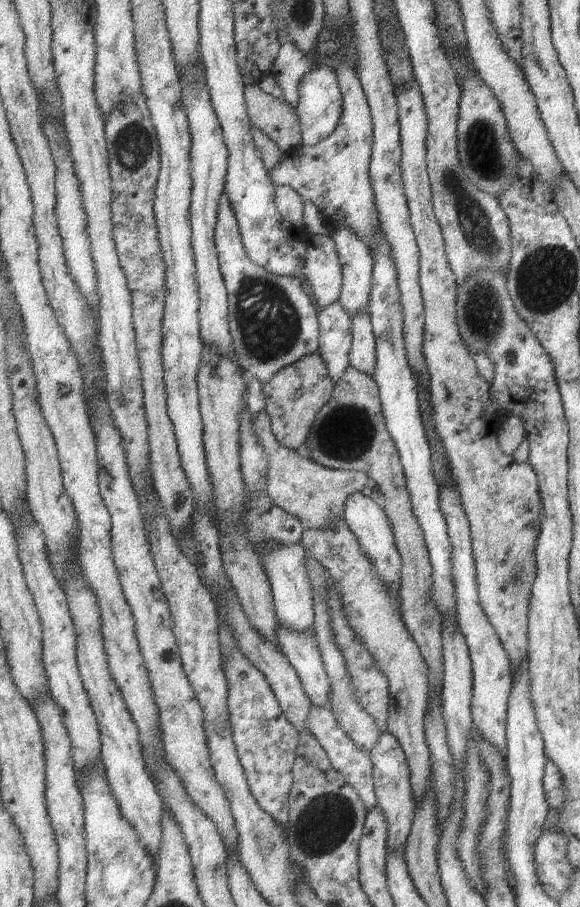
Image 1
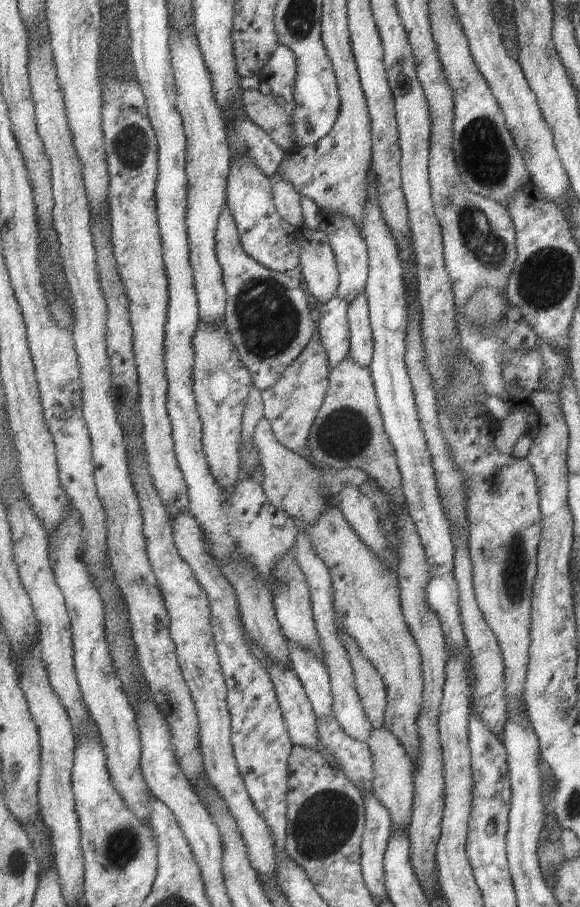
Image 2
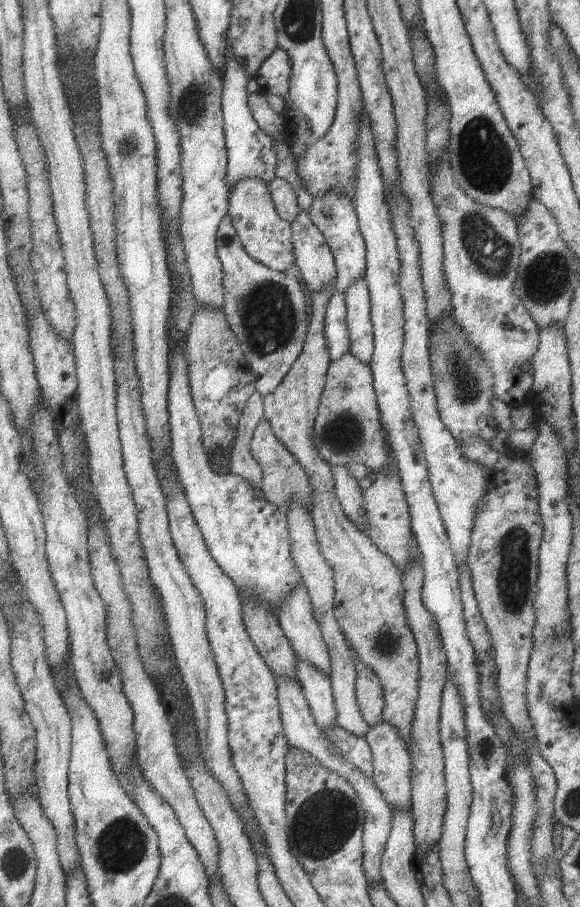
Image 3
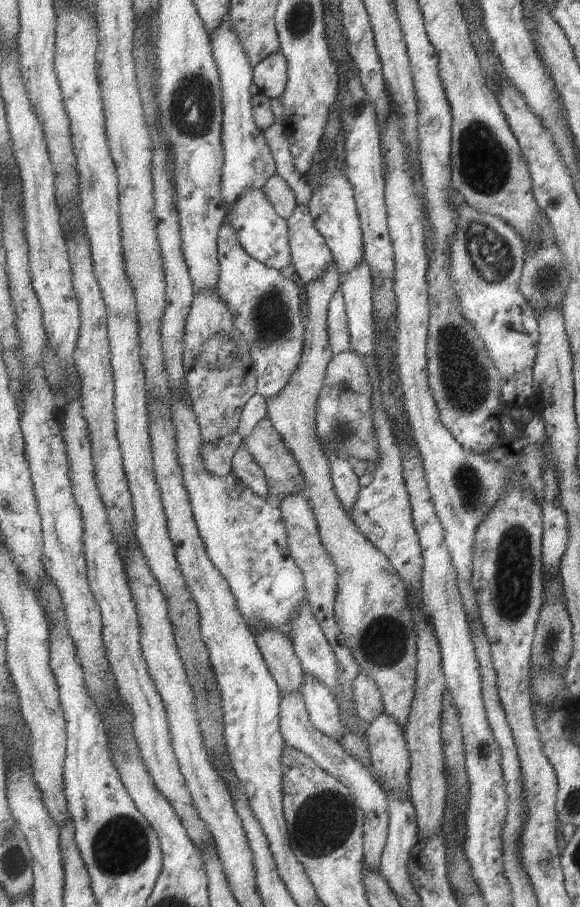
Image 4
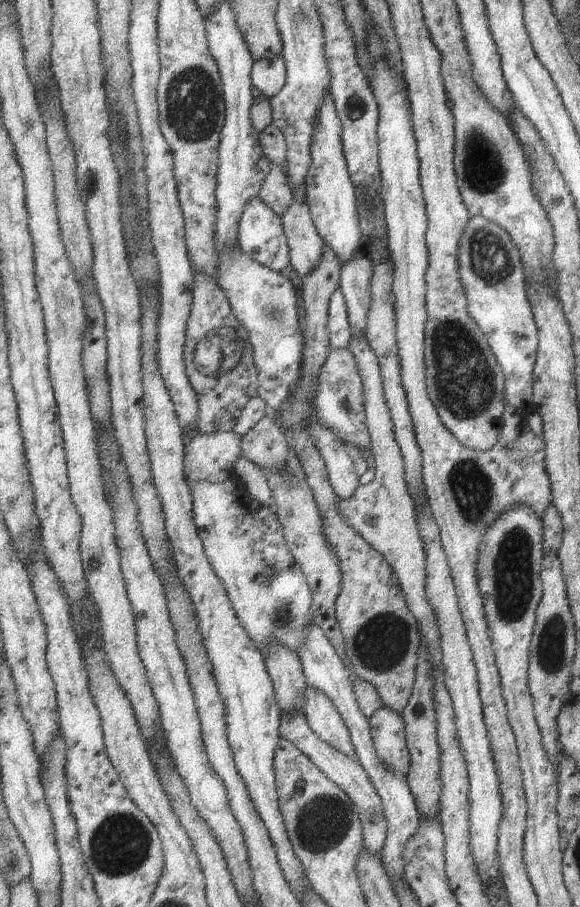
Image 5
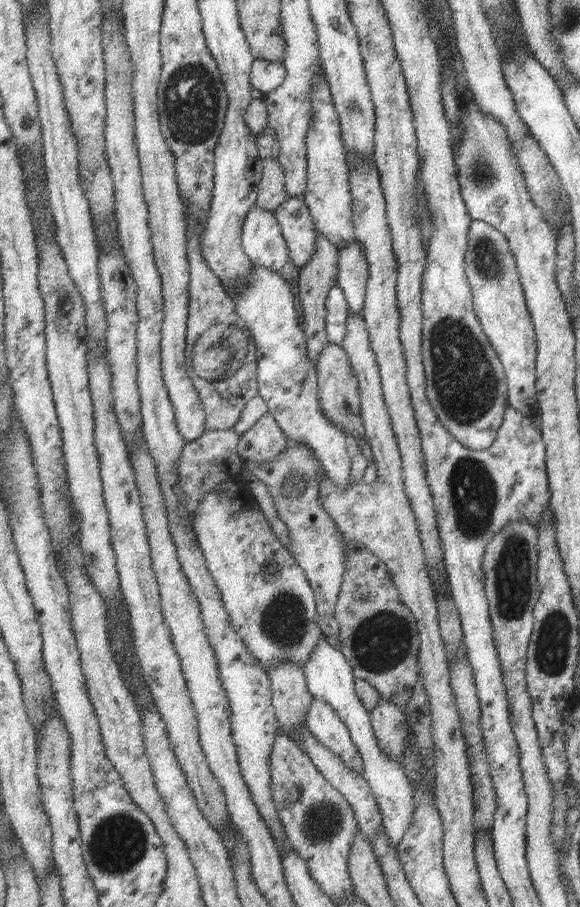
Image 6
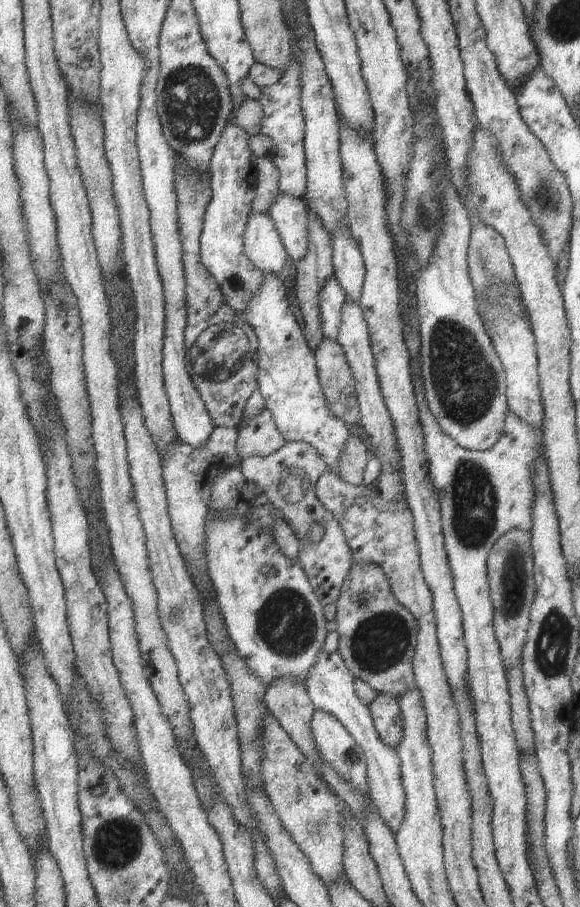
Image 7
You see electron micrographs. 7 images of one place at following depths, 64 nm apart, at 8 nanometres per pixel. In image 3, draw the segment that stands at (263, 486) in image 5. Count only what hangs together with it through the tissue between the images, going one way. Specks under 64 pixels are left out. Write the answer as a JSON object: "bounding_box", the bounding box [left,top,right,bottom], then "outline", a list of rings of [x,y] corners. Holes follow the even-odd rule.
{"bounding_box":[232,391,266,490],"outline":[[[255,391],[249,404],[244,408],[244,414],[240,418],[239,435],[232,446],[232,472],[243,475],[250,480],[255,487],[262,490],[264,474],[259,462],[253,456],[251,445],[255,429],[266,418],[264,396]]]}

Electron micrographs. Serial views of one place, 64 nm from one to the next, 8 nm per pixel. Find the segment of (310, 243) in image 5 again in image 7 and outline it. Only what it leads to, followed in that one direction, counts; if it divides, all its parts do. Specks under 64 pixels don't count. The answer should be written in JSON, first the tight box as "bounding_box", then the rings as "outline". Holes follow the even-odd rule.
{"bounding_box":[268,192,310,263],"outline":[[[281,192],[268,212],[280,230],[282,241],[295,263],[301,262],[310,247],[309,211],[303,198]]]}

